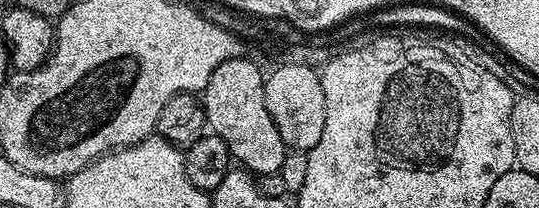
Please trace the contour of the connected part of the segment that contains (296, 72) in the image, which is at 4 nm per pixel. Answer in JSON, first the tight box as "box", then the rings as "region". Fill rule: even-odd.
{"box":[263,64,325,151],"region":[[[276,64],[272,73],[266,74],[263,86],[265,87],[265,107],[269,107],[269,115],[281,131],[281,139],[291,151],[310,151],[317,147],[321,140],[321,131],[325,131],[325,91],[321,87],[321,73],[318,68],[309,66],[287,66]]]}

